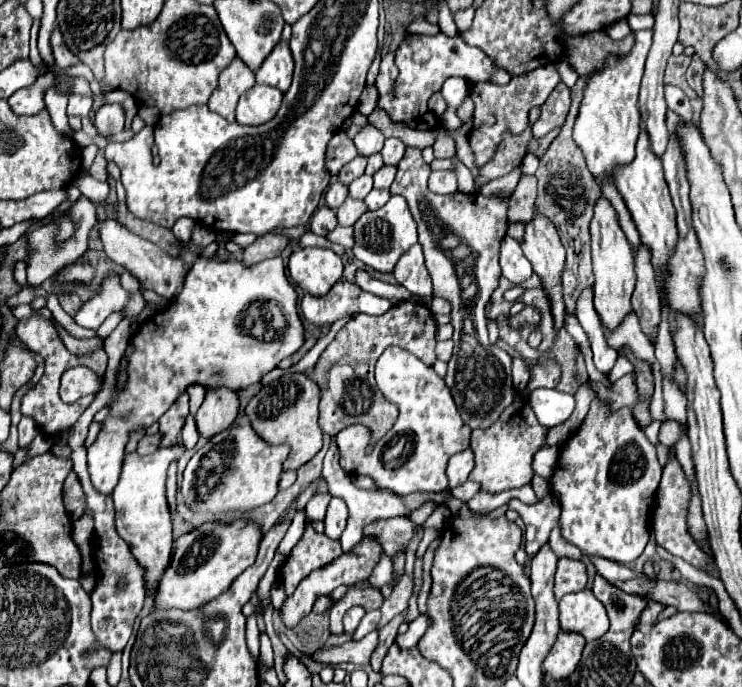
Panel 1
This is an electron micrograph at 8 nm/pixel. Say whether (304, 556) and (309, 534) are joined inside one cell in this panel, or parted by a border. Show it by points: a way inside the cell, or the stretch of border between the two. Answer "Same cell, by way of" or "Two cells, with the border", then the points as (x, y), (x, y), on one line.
Same cell, by way of (302, 554)

